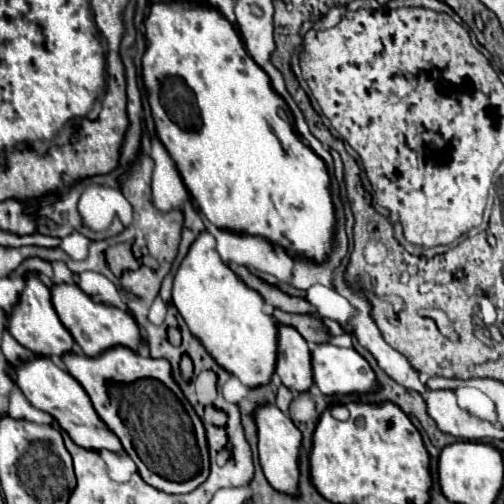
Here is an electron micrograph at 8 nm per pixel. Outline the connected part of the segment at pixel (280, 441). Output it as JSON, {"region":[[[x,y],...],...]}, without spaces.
{"region":[[[275,405],[257,407],[255,421],[259,429],[259,461],[269,485],[279,493],[297,497],[299,495],[299,451],[301,451],[301,441],[303,441],[301,431]]]}

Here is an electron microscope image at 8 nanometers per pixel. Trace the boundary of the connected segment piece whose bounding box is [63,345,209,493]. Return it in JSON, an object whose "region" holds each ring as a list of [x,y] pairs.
{"region":[[[117,345],[99,357],[67,353],[63,363],[91,397],[101,421],[121,439],[125,451],[137,463],[139,475],[149,485],[165,493],[191,493],[209,477],[205,427],[173,379],[167,359],[141,357]]]}

